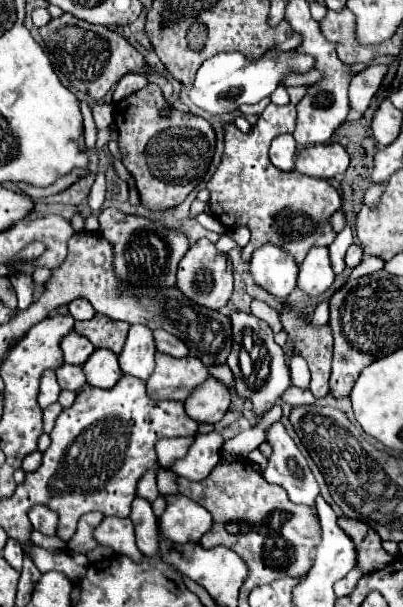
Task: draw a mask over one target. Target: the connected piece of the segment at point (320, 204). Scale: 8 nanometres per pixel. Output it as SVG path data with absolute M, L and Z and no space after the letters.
M269 104L263 110L263 114L259 116L257 124L251 128L249 134L243 134L235 124L225 124L223 126L223 132L225 132L225 152L223 152L223 160L221 160L219 168L215 170L211 180L207 182L207 190L211 194L211 198L207 202L207 210L225 228L247 226L251 230L251 240L241 250L241 258L243 260L249 260L253 250L257 250L261 244L273 244L273 246L281 246L285 252L293 254L297 266L301 266L301 262L305 260L307 252L313 246L331 246L333 238L337 236L337 232L333 232L333 228L329 226L329 216L333 216L341 208L341 194L327 180L309 178L309 176L303 176L299 172L277 170L271 164L269 156L267 156L271 140L277 134L293 132L293 128L295 128L295 106L293 104L285 104L285 106Z

